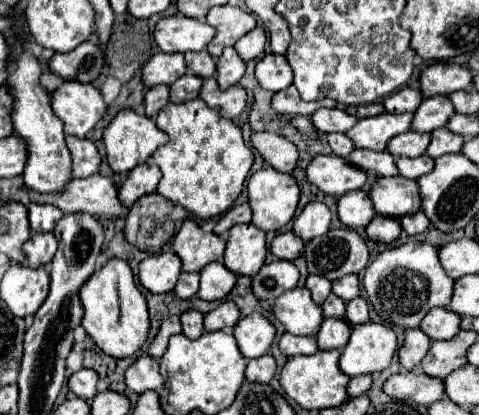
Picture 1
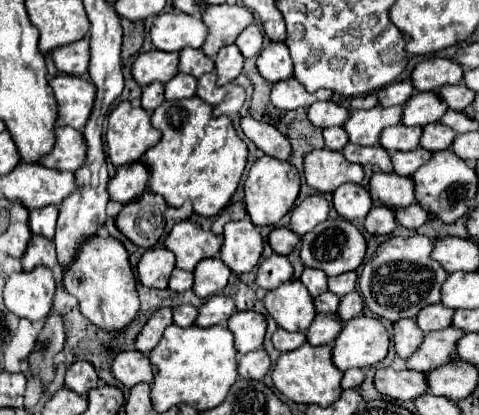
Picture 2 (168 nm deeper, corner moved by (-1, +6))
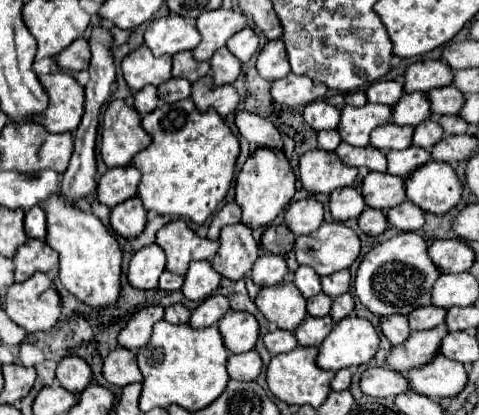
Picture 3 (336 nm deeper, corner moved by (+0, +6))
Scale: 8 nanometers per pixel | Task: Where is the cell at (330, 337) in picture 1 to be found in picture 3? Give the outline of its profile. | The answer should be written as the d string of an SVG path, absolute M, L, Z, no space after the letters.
M307 316L295 330L297 342L301 346L319 346L331 332L333 328L333 320L331 316L323 316L323 318L313 318Z

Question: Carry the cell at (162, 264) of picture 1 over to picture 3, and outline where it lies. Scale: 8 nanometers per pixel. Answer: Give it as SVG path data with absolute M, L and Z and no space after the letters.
M151 244L135 252L129 264L127 278L135 288L151 290L157 288L163 270L165 270L165 252L157 244Z

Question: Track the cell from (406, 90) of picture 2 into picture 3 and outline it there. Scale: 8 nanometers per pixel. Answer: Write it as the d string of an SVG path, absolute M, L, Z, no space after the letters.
M379 80L367 88L367 100L377 104L393 106L401 96L403 96L403 84L395 80Z

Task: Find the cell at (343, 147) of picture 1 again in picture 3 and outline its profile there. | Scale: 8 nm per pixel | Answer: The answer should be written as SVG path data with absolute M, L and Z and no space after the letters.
M321 130L317 140L319 140L319 148L335 150L339 146L339 142L341 142L341 136L339 136L337 130Z

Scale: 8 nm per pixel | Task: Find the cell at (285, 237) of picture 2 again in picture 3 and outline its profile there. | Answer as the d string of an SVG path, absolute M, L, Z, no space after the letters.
M283 224L281 226L269 226L261 236L261 244L267 252L285 256L295 246L295 234L289 232L289 228Z

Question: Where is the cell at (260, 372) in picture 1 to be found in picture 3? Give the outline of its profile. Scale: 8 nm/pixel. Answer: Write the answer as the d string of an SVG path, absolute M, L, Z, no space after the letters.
M249 350L243 354L231 354L227 360L227 372L235 380L255 380L263 368L261 356L257 350Z

